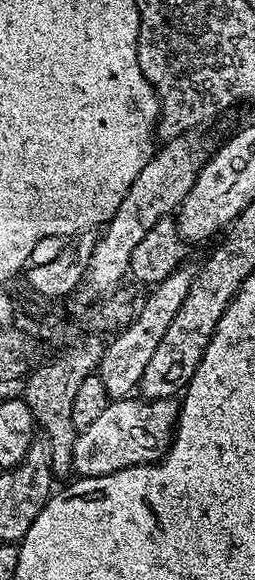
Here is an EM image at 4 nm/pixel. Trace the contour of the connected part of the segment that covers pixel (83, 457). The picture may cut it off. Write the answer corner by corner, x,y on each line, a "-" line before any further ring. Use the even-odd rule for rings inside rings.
127,398
115,400
106,407
104,414
92,422
92,426
81,429
74,437
74,467
79,477
103,476
112,474
116,470
131,468
137,464
152,464
163,457
170,450
178,427
180,404
177,399
147,399

